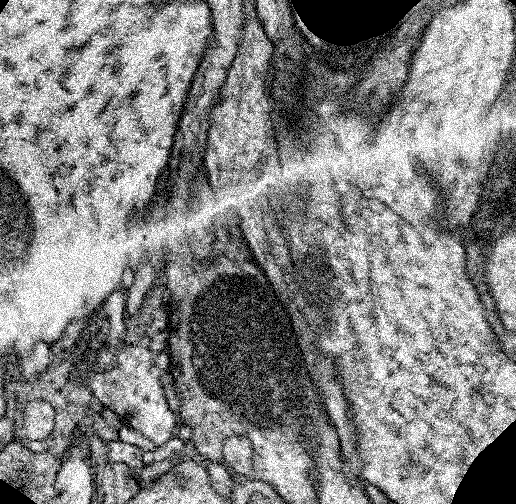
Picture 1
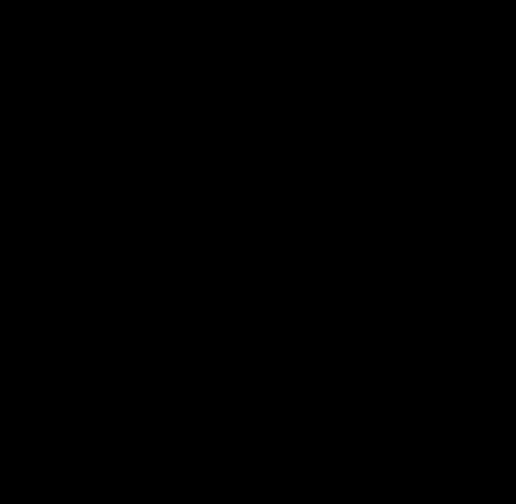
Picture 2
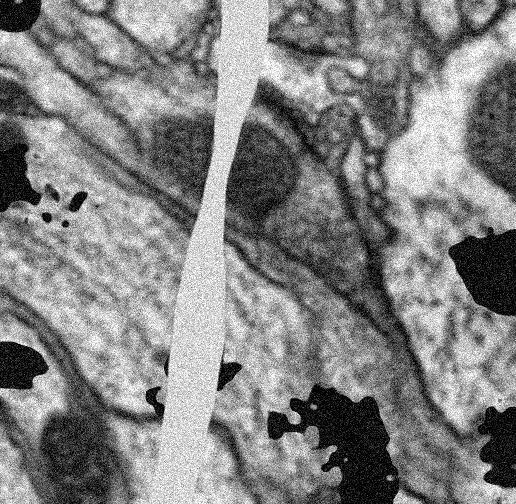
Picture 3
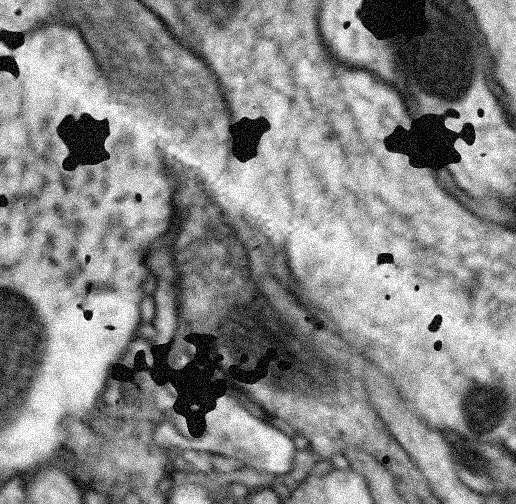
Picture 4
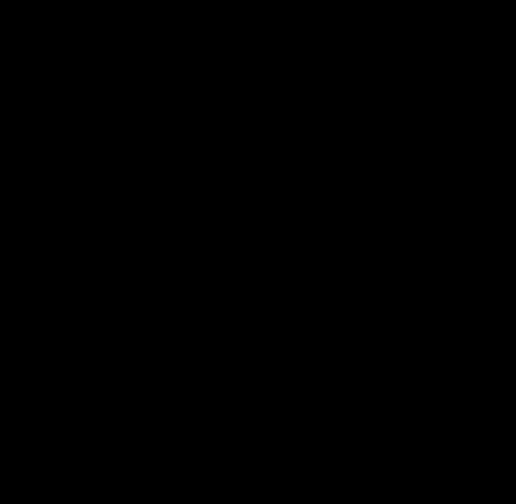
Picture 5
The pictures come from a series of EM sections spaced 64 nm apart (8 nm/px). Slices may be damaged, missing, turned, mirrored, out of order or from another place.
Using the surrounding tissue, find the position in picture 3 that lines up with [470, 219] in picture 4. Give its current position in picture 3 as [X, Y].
[22, 296]

